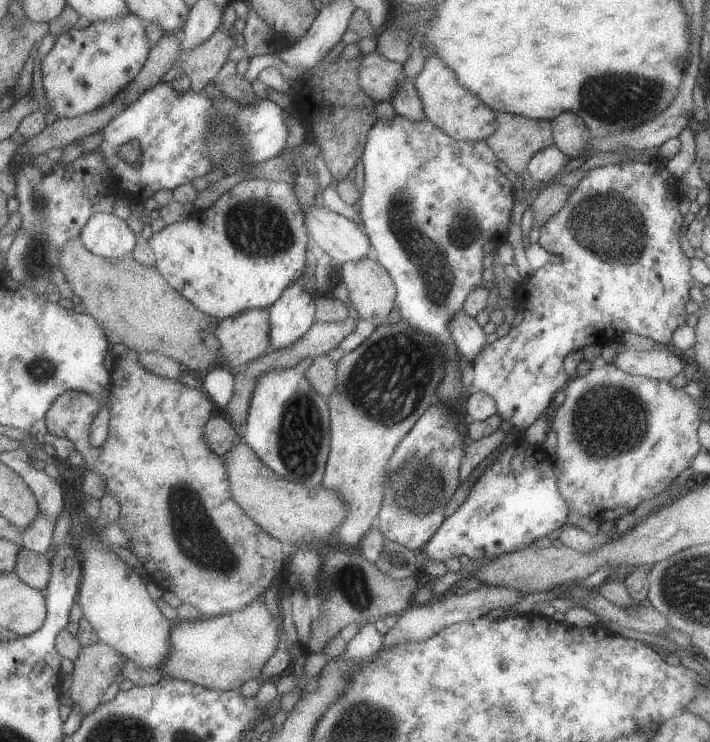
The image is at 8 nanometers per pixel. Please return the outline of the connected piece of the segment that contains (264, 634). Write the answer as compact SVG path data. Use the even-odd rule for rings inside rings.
M262 599L241 611L200 621L181 620L172 628L171 642L172 654L162 664L164 674L222 691L234 691L253 678L260 680L265 665L281 648L279 626Z

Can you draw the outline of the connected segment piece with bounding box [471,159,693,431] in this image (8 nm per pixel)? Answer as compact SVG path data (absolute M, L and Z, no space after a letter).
M650 159L648 163L624 163L623 165L604 165L589 170L582 178L577 187L571 188L572 193L568 203L552 216L541 229L539 241L541 246L553 255L553 260L542 266L539 270L518 282L515 288L515 297L519 302L520 311L523 313L523 320L514 326L505 336L498 337L496 341L487 345L480 355L474 360L473 373L471 376L474 390L485 391L495 398L498 406L498 415L511 423L518 431L527 429L541 414L545 414L547 408L554 406L553 400L559 390L565 390L573 374L565 370L565 358L583 346L589 344L603 345L616 341L623 332L631 332L637 336L651 338L657 346L669 346L673 331L681 325L685 325L685 302L690 298L688 290L693 278L689 275L689 257L681 250L679 237L683 231L681 225L682 216L677 209L677 203L683 196L679 180L671 176L661 161Z

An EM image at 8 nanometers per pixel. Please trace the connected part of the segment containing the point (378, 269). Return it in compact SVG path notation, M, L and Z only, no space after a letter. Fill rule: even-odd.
M365 257L361 260L346 262L342 266L342 274L340 277L347 286L349 294L349 302L355 309L355 312L367 321L370 321L378 327L386 324L386 318L397 309L398 288L396 280L391 276L388 268L385 268L381 261Z

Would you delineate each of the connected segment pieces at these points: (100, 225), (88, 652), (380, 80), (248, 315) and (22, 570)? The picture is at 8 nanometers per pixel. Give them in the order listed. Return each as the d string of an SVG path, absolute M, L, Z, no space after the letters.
M109 213L92 216L80 237L93 254L108 259L131 256L138 241L136 232L125 219Z
M101 641L96 645L83 647L79 658L74 662L75 668L72 674L72 684L70 688L71 700L76 707L79 707L83 718L100 707L104 702L104 694L115 682L115 678L122 672L124 664L129 661L127 656L122 655L114 646Z
M373 51L360 55L358 60L358 77L361 88L375 101L392 102L396 90L407 79L401 63L385 58L384 54Z
M249 309L222 319L216 333L221 343L222 363L234 371L241 364L263 357L272 347L272 322L269 309Z
M21 546L15 571L21 580L40 590L50 583L52 562L44 554Z

